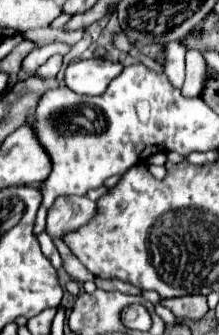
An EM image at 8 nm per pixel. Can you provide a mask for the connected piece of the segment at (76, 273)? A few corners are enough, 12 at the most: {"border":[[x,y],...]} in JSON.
{"border":[[52,238],[62,256],[62,268],[72,280],[82,282],[94,274],[76,260],[62,240]]}

